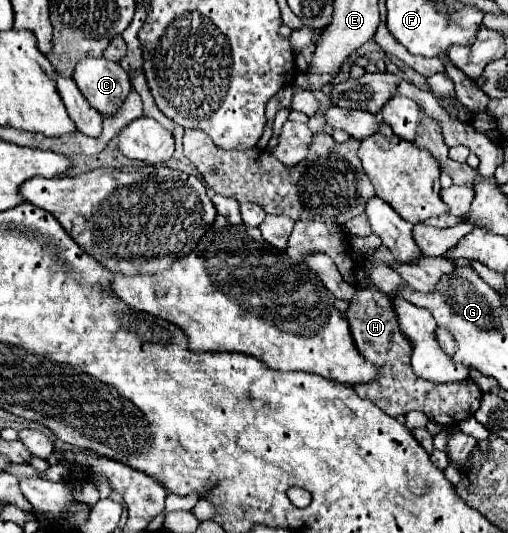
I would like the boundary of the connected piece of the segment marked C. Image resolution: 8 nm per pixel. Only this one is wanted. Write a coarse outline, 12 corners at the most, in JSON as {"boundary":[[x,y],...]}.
{"boundary":[[106,57],[82,59],[72,79],[102,115],[130,93],[126,71]]}

